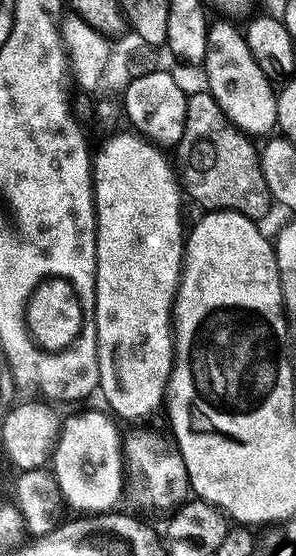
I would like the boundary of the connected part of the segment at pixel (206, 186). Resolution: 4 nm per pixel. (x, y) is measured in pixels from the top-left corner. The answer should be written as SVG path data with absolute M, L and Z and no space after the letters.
M201 91L187 95L186 125L176 145L176 164L185 195L189 199L191 196L202 210L239 212L249 220L262 222L272 209L272 197L264 182L259 149L251 137L230 123L210 91Z

